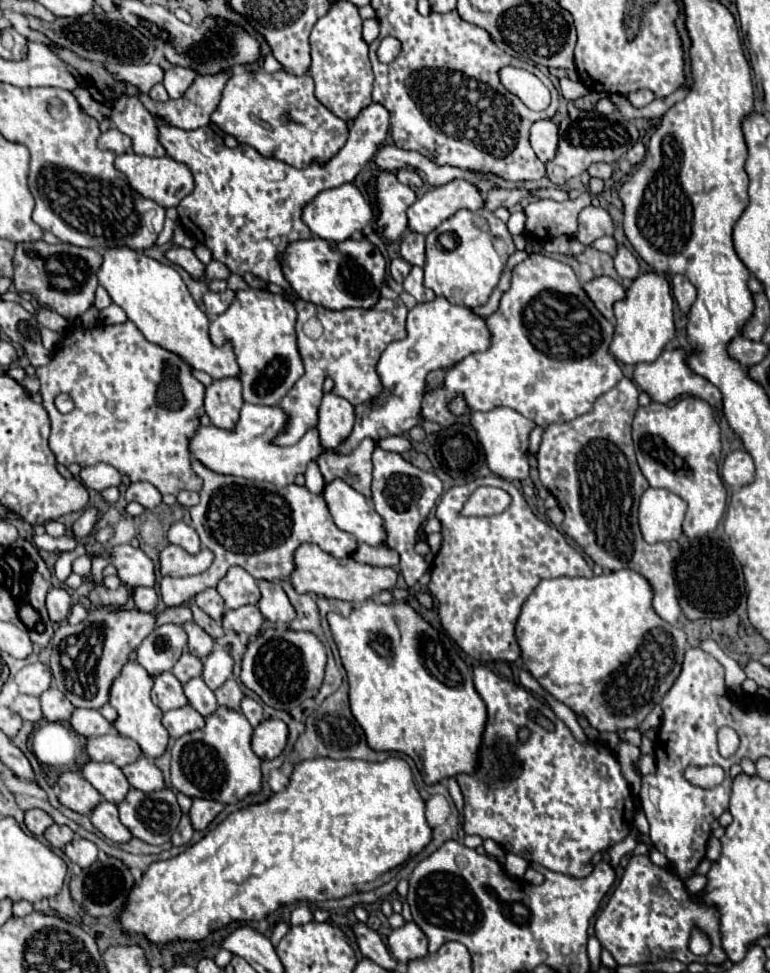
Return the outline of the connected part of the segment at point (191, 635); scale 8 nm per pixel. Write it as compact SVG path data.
M194 621L184 623L184 631L188 635L188 651L192 655L196 655L196 657L202 659L202 657L206 657L212 651L214 639L204 629L200 629Z

